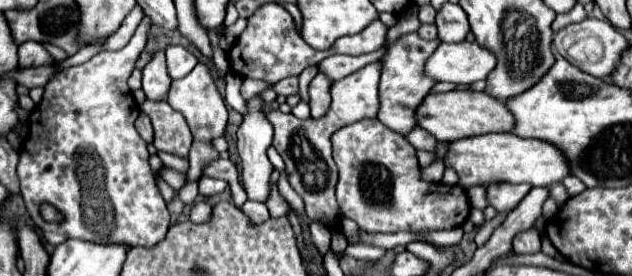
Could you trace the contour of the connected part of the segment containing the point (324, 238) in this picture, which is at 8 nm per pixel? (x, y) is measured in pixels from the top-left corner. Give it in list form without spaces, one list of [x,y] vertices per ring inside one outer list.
[[[310,224],[310,232],[312,232],[316,248],[320,248],[320,252],[326,254],[328,248],[330,248],[330,238],[332,238],[330,230],[326,226],[322,226],[322,224]]]

